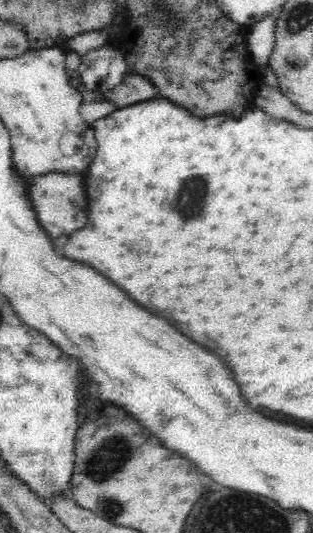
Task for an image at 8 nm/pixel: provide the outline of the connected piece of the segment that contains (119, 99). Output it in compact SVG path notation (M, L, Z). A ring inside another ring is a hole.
M127 73L122 83L102 93L118 108L123 108L157 96L157 89L144 74Z

